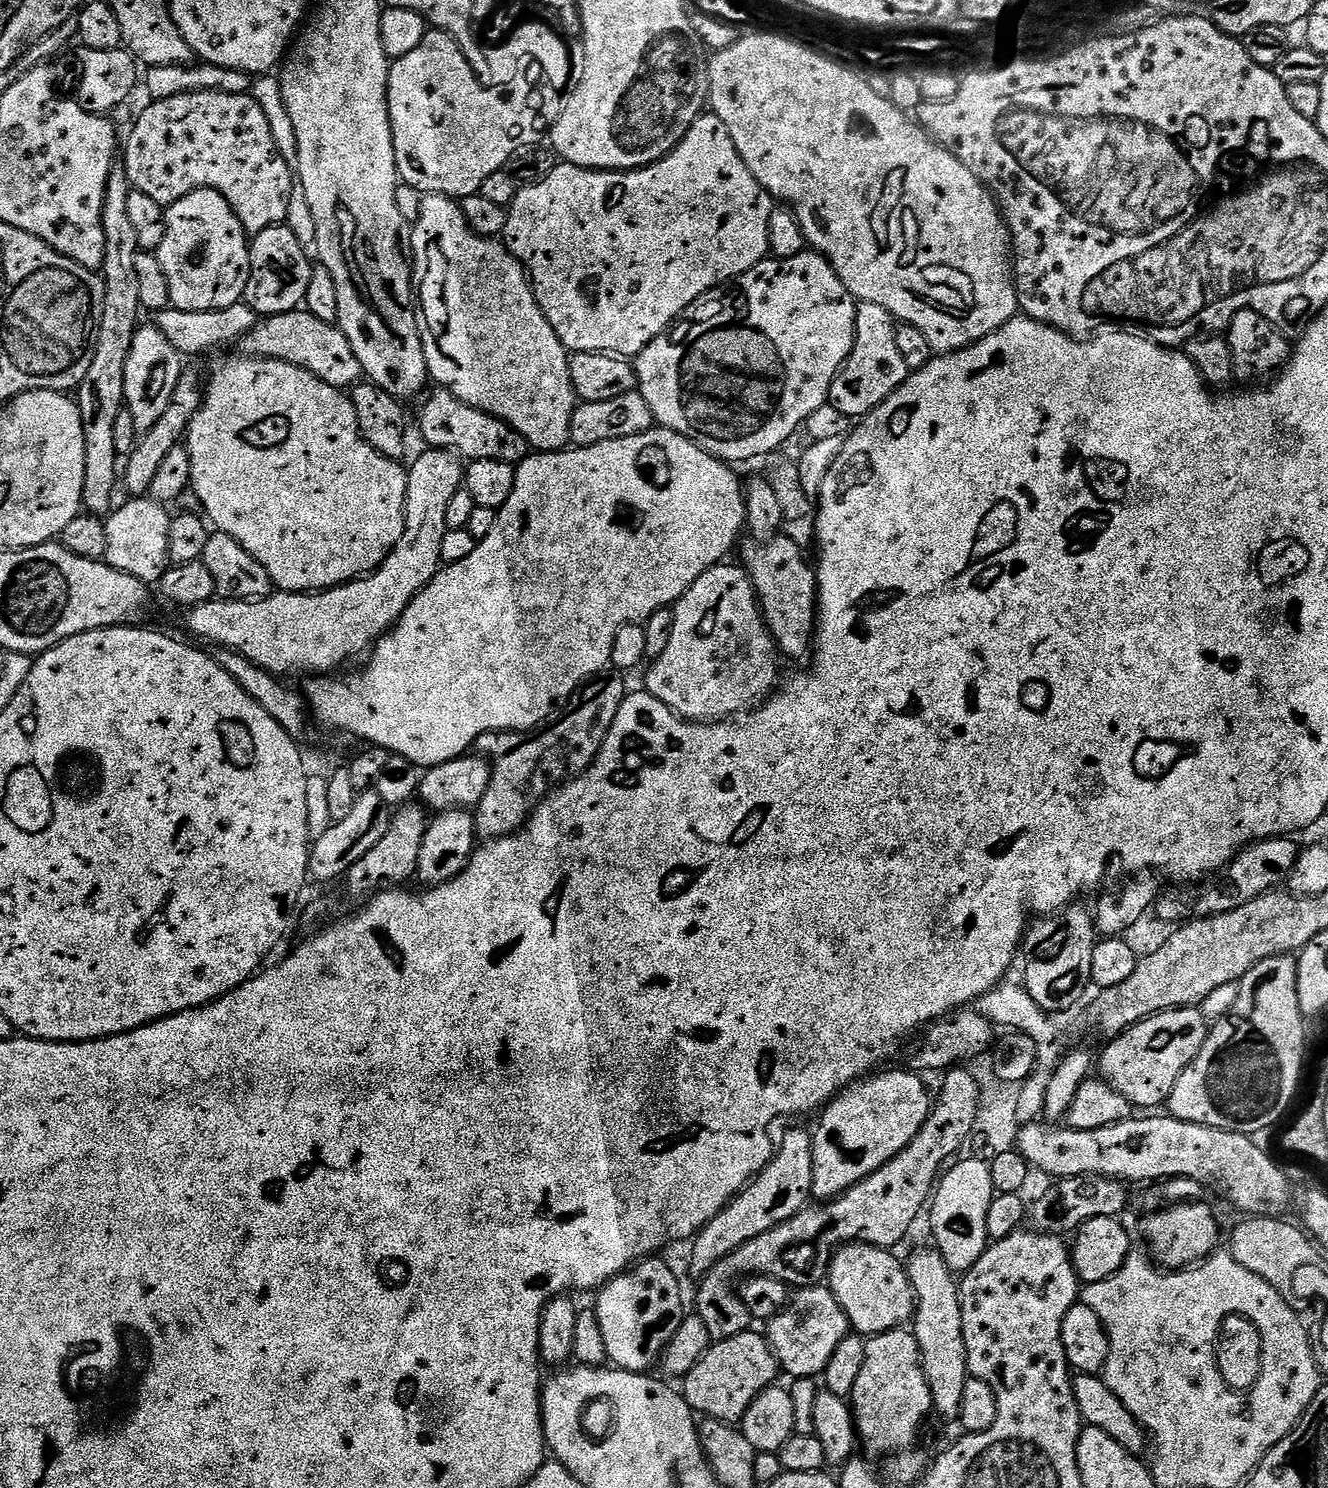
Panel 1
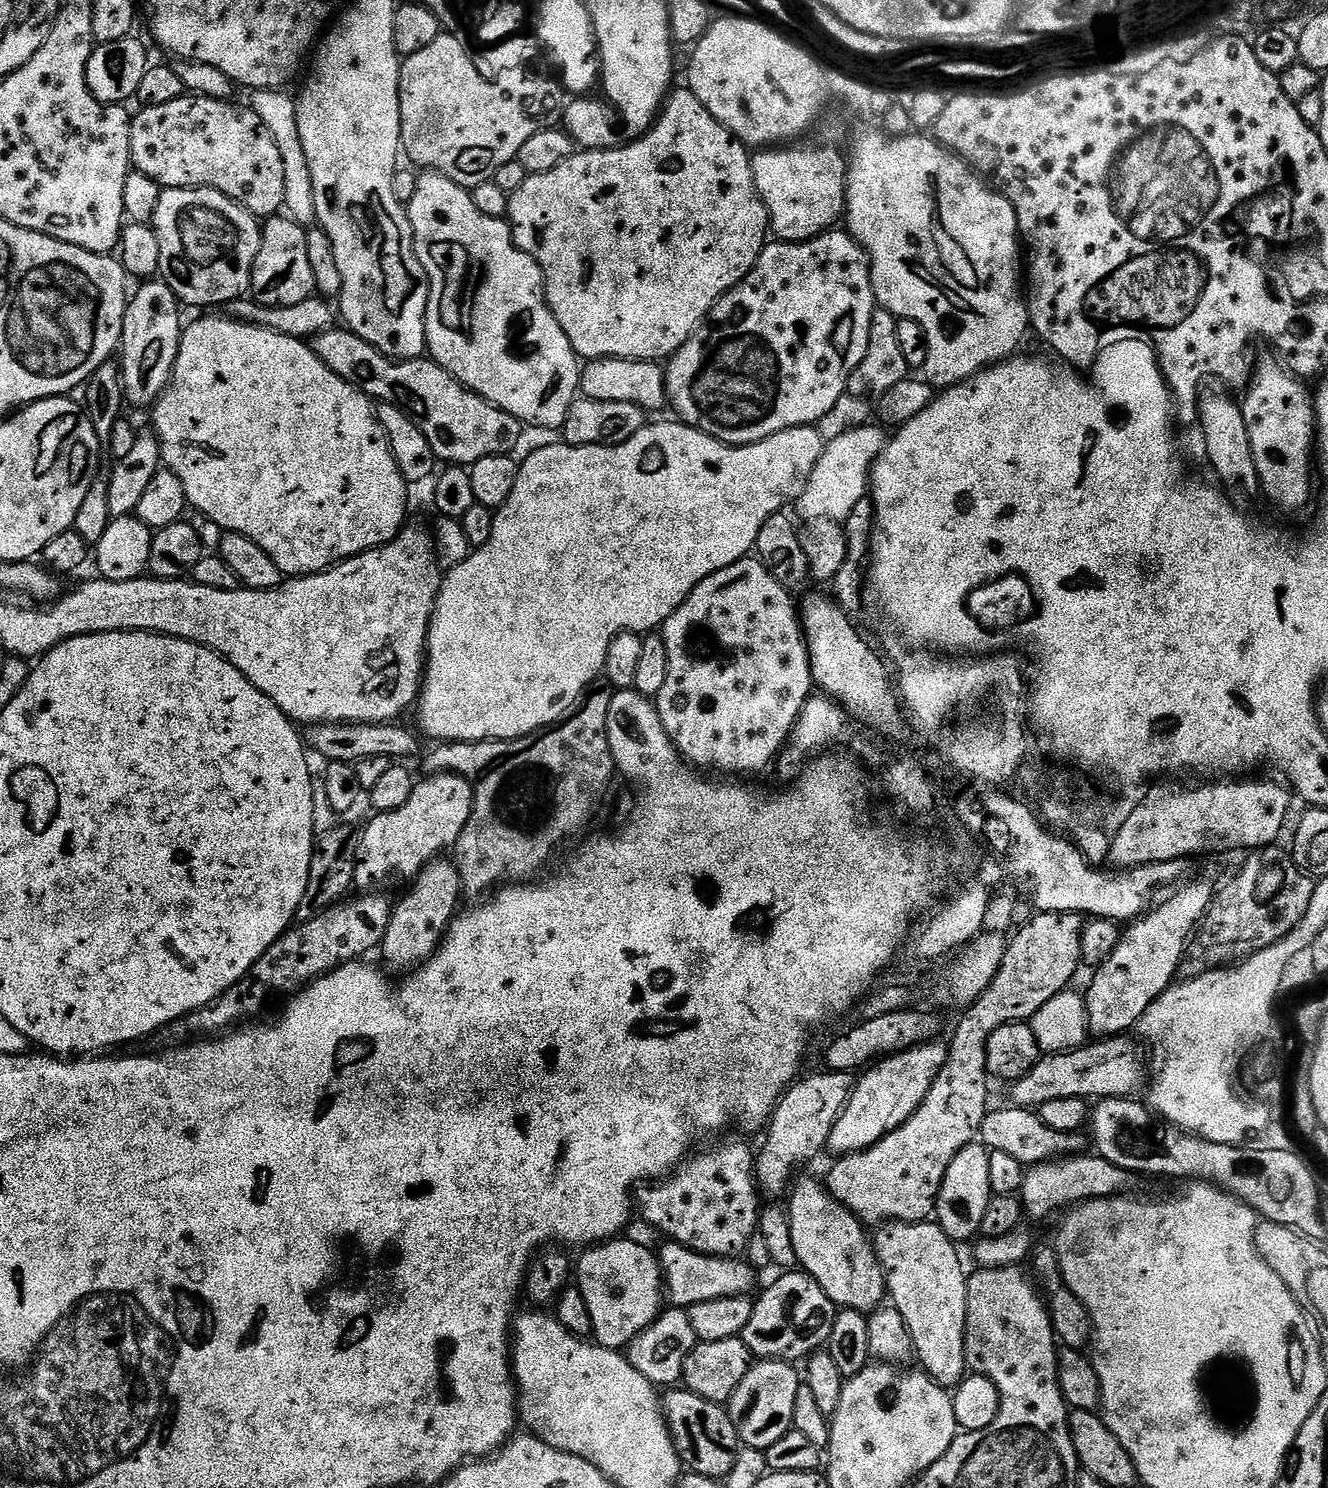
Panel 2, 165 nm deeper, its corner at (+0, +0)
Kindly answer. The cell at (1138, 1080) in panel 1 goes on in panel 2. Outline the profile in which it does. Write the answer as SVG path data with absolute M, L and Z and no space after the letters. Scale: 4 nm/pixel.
M1104 1038L1039 1059L1024 1077L1011 1085L1011 1103L1018 1108L1039 1110L1046 1102L1054 1102L1054 1098L1078 1098L1085 1102L1109 1100L1115 1096L1132 1098L1145 1080L1145 1069L1144 1072L1140 1069L1140 1056L1128 1038Z

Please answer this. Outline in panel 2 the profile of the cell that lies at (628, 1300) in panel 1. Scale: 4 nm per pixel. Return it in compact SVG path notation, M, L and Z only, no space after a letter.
M613 1238L591 1245L581 1251L584 1253L580 1261L577 1259L574 1264L574 1284L582 1290L582 1298L586 1298L595 1343L617 1350L627 1349L631 1340L660 1317L666 1300L659 1255L636 1240L624 1239Z

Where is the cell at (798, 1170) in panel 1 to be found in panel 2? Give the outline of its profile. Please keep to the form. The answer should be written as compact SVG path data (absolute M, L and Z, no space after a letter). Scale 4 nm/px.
M824 1070L821 1076L806 1076L797 1079L781 1096L766 1125L768 1137L758 1148L754 1175L759 1191L765 1197L780 1196L783 1192L785 1195L797 1175L796 1167L827 1149L830 1130L834 1130L834 1122L852 1097L854 1076L851 1072Z

